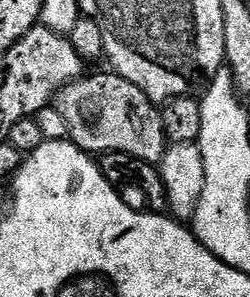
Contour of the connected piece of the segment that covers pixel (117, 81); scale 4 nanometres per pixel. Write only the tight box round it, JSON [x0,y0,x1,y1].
[56,73,168,164]

